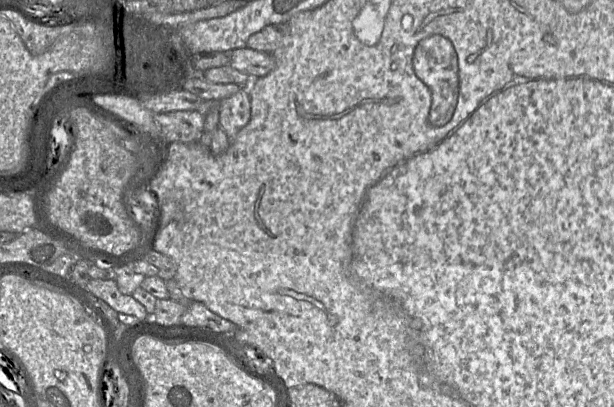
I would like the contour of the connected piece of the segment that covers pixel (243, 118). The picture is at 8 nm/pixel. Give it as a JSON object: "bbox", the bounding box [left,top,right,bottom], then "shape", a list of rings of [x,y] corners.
{"bbox":[219,88,251,140],"shape":[[[246,88],[220,100],[219,127],[233,140],[236,135],[249,123],[251,118],[251,98]]]}

